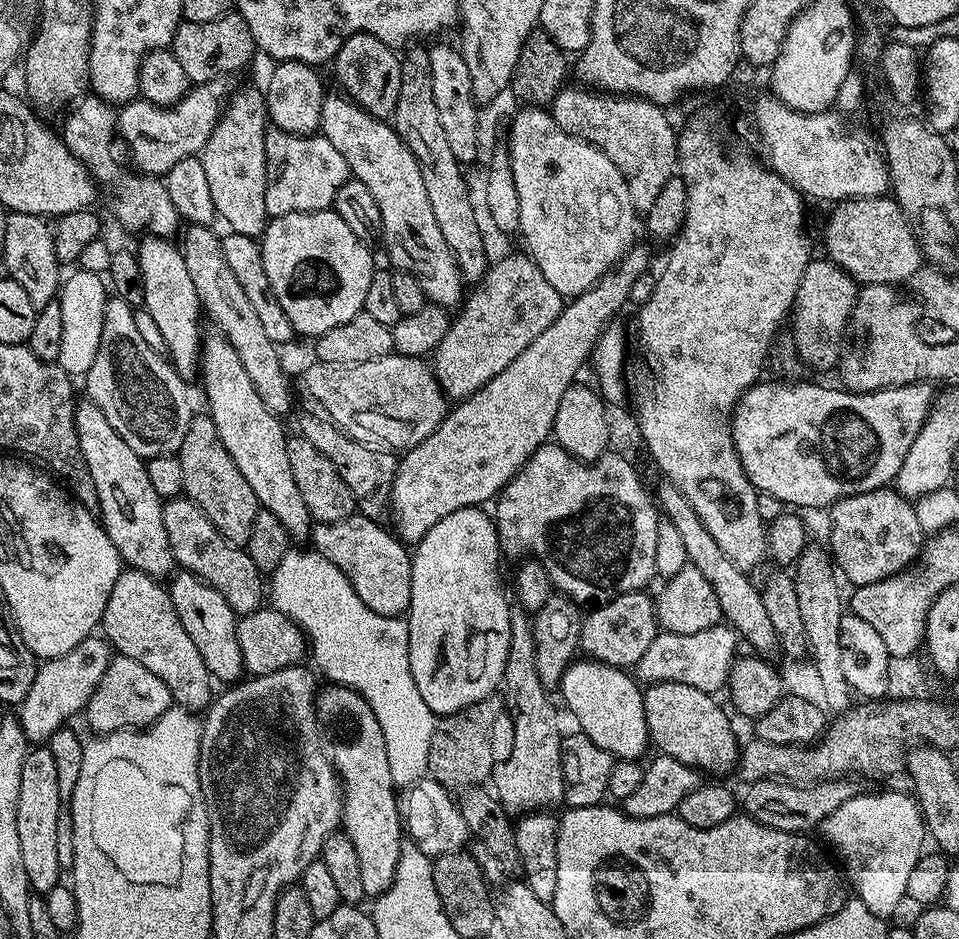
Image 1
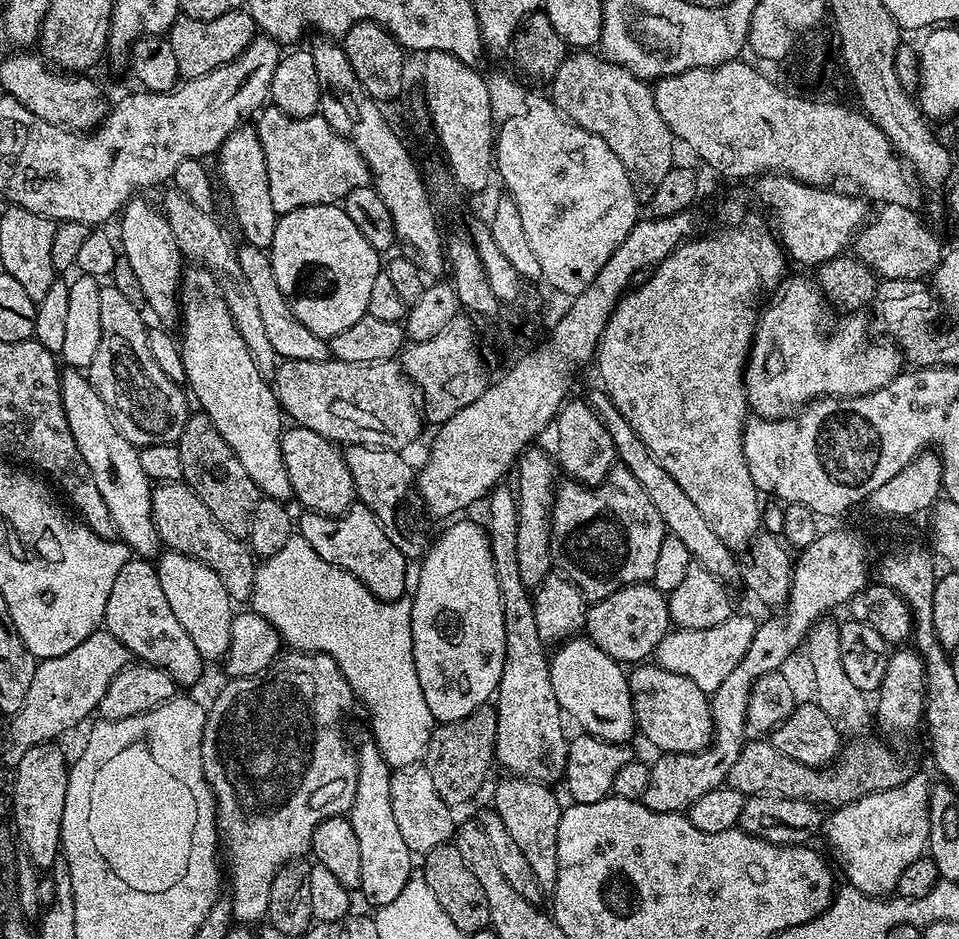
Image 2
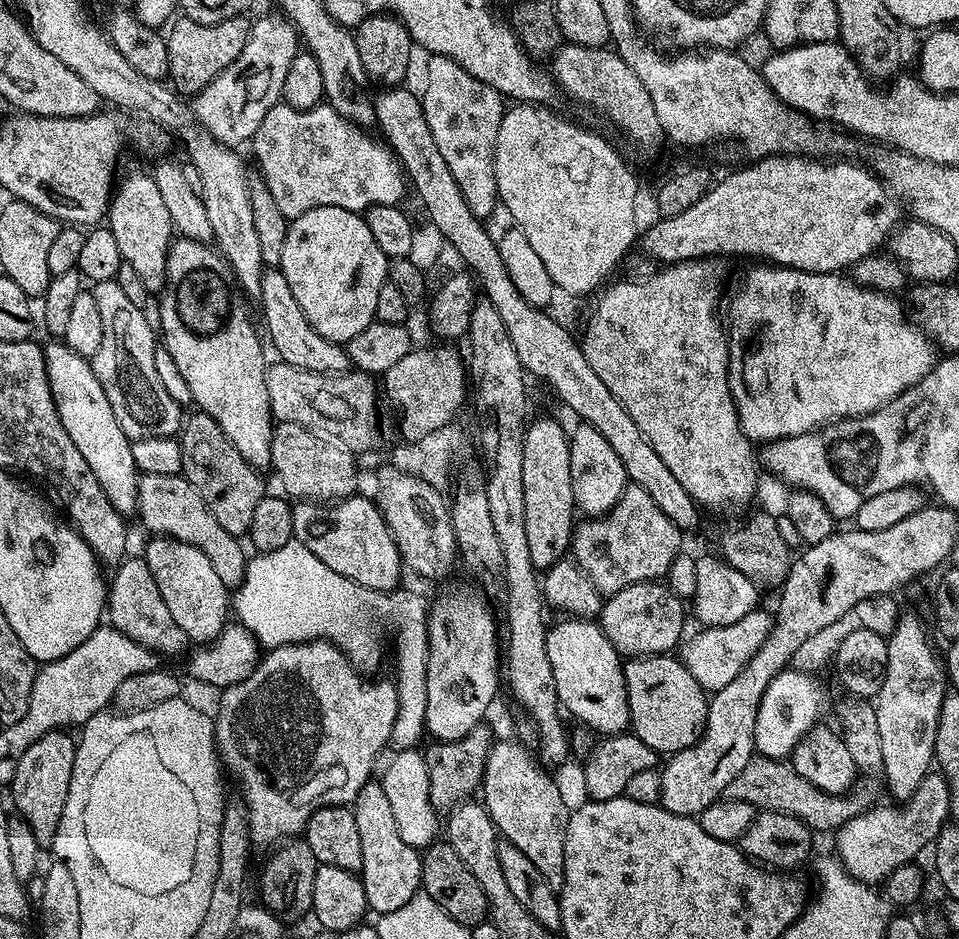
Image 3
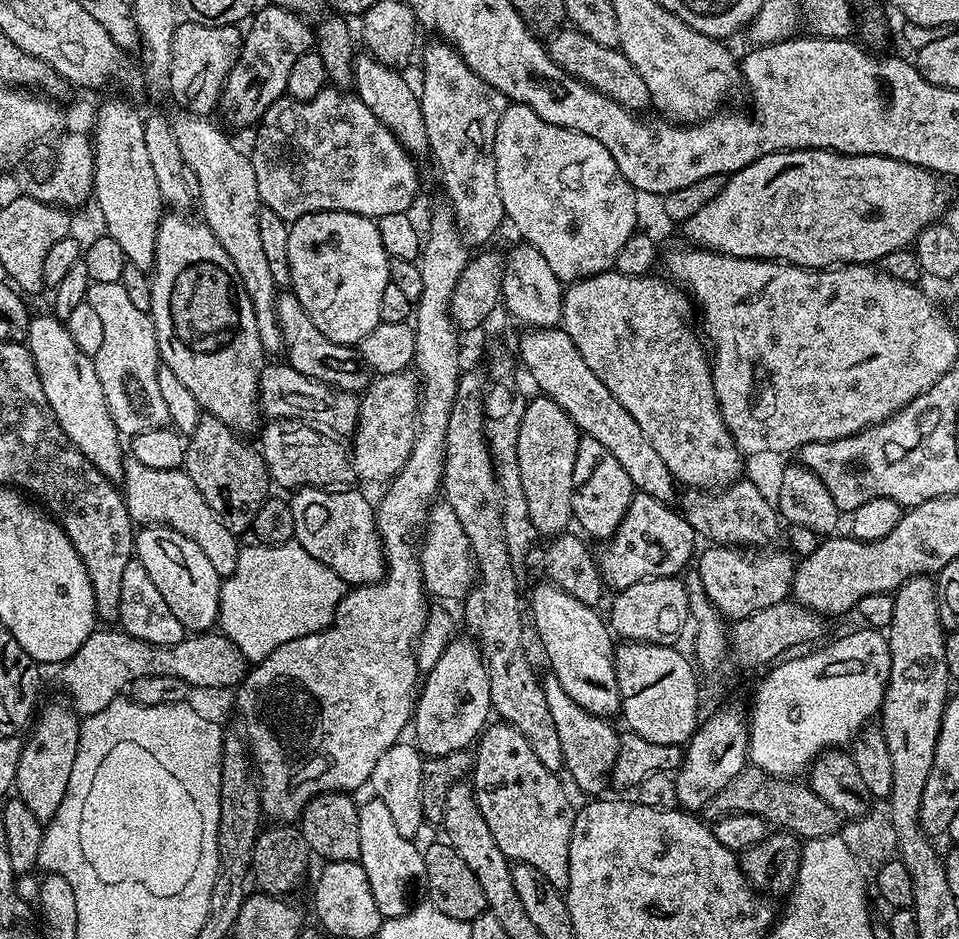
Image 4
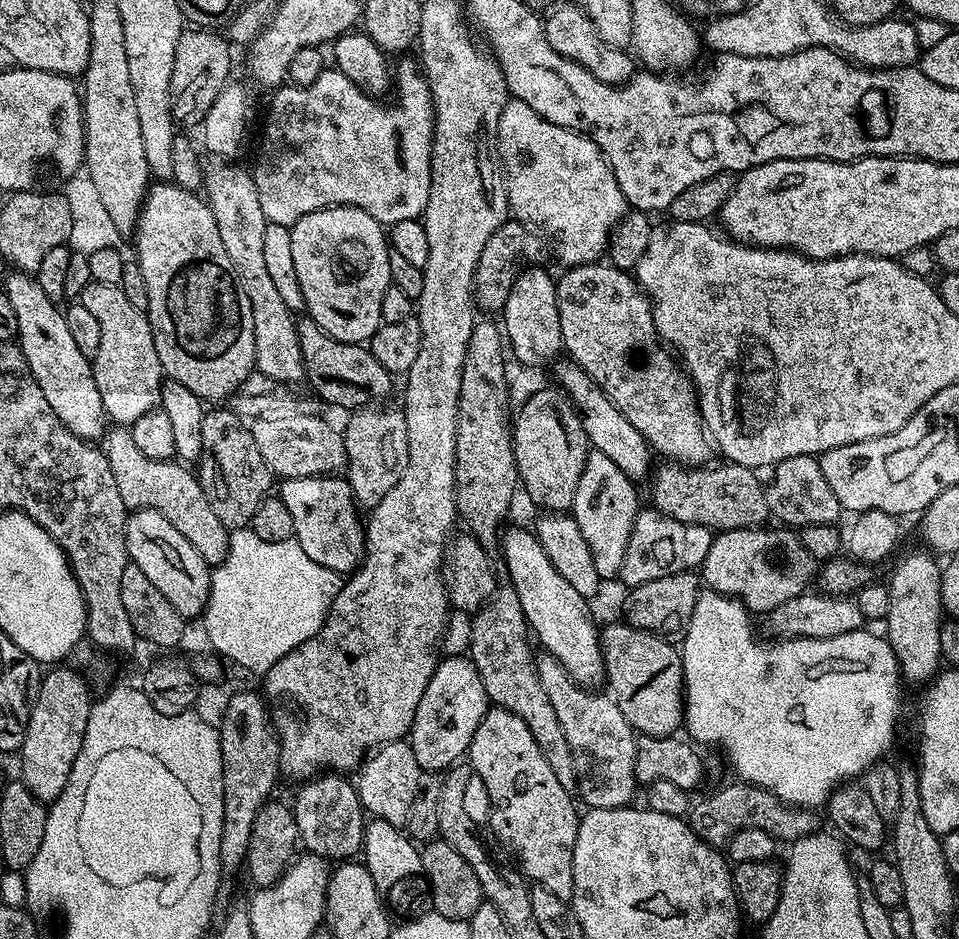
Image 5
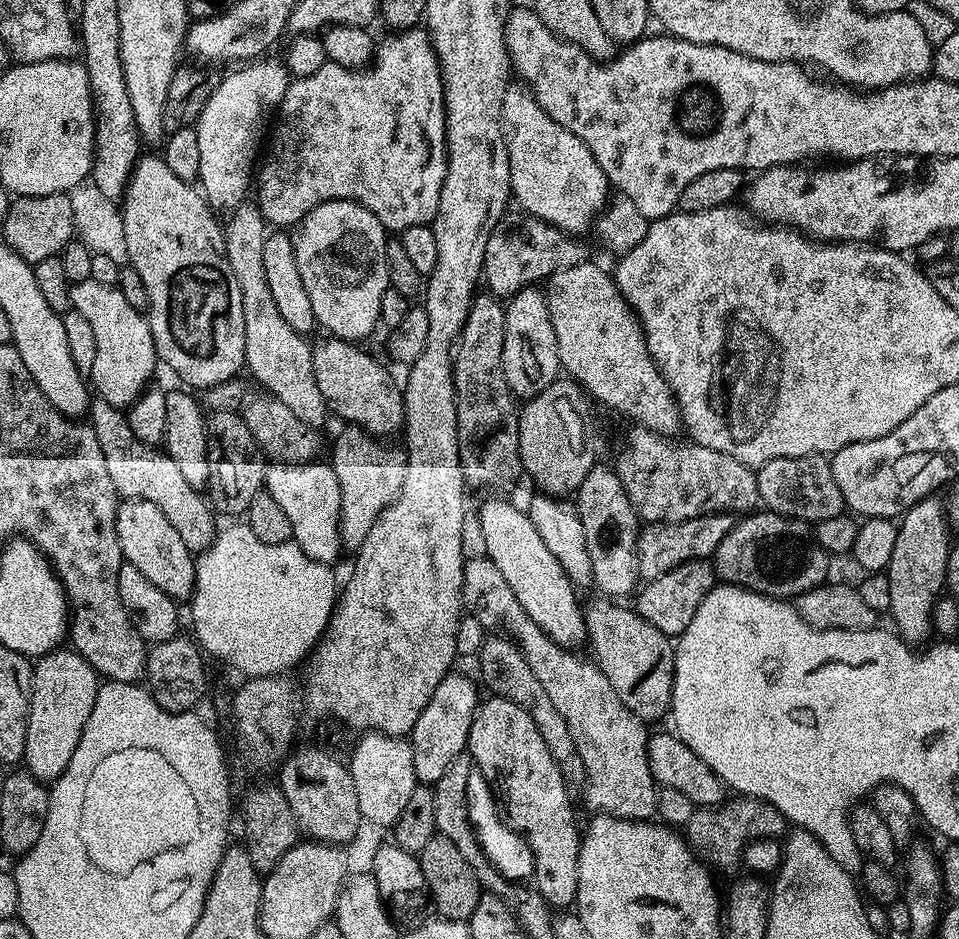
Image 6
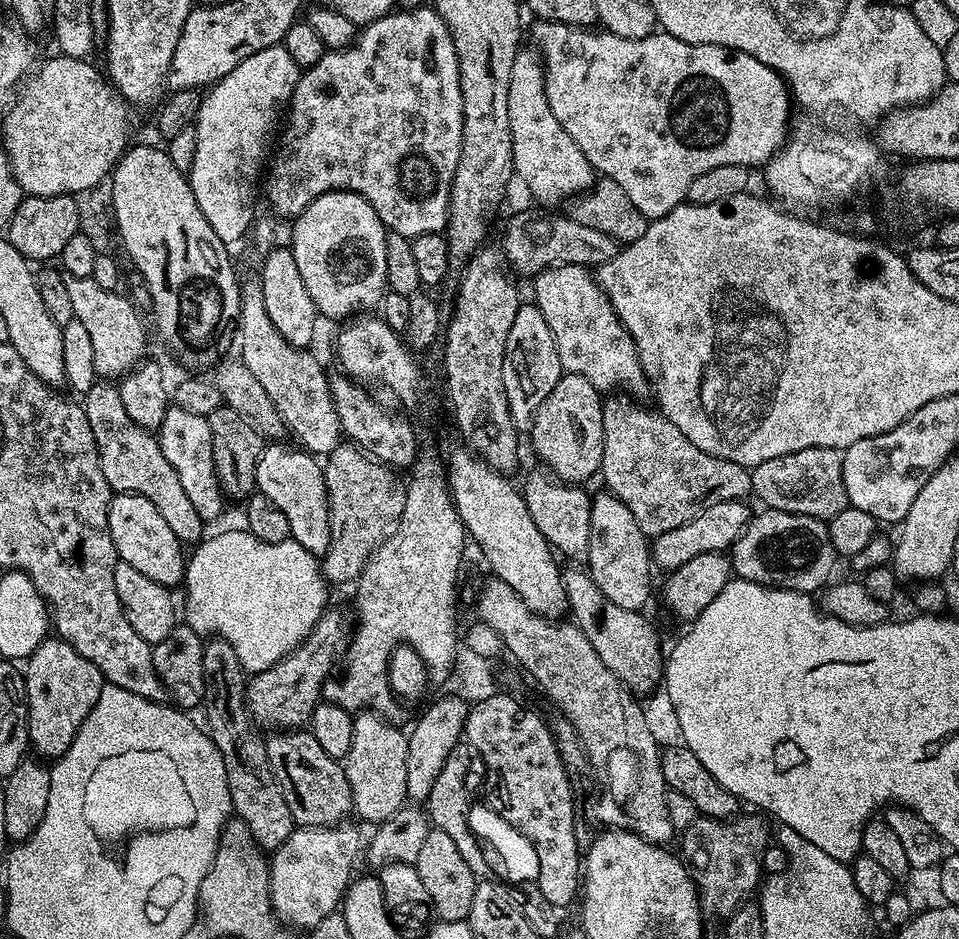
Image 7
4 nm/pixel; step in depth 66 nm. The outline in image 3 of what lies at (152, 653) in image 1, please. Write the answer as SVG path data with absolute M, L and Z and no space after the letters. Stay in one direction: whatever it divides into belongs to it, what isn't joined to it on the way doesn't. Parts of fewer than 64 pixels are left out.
M129 555L115 565L113 576L106 588L106 616L111 627L125 632L134 642L146 646L161 657L176 656L184 647L189 647L188 635L174 622L166 602L162 602L162 594L158 594L158 586L154 582L154 574L150 574L150 566L143 555Z

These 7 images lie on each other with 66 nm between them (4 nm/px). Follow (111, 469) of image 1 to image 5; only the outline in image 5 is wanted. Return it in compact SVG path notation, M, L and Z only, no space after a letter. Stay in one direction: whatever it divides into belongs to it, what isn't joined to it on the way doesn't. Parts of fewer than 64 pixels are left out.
M15 270L9 273L2 284L2 290L8 295L10 310L14 310L14 314L18 316L18 343L26 358L26 366L30 366L30 374L34 374L34 382L38 382L46 402L50 402L50 410L58 414L66 430L70 430L83 440L99 441L106 431L106 417L102 406L102 394L98 394L98 386L92 377L90 357L82 354L82 350L78 350L74 337L70 335L70 326L66 326L64 312L56 309L59 308L57 301L46 298L46 294L42 294L42 286L38 286L35 275Z

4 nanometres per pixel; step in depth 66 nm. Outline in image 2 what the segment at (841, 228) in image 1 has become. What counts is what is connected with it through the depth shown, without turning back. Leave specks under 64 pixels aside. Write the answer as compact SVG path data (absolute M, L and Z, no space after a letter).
M888 202L881 208L884 209L876 217L873 215L865 223L863 229L856 233L854 241L855 255L863 264L873 268L877 277L885 280L924 280L931 277L935 273L936 267L940 265L942 255L940 240L931 232L933 229L925 223L921 213L916 212L913 208L908 208L904 202Z

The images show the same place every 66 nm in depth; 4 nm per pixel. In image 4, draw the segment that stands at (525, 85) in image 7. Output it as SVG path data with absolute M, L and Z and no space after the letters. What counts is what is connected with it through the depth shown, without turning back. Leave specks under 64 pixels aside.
M509 103L508 109L504 111L498 122L498 130L494 134L494 162L498 174L498 194L502 194L505 217L510 221L510 224L512 220L513 226L524 235L521 237L546 258L550 268L554 270L554 274L557 275L561 282L585 280L598 275L600 272L607 272L615 265L618 250L622 250L622 246L626 244L626 238L630 238L638 228L638 224L636 224L636 199L638 199L638 193L635 188L630 186L630 182L626 182L626 178L622 178L614 158L610 158L610 150L606 150L606 146L602 146L602 142L598 142L581 132L566 130L562 126L554 126L550 122L538 118L538 114L534 114L534 110L530 110L530 106Z

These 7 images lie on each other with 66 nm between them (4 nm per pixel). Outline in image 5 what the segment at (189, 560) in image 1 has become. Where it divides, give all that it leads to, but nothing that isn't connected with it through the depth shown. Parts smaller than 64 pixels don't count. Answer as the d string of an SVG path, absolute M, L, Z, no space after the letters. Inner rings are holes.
M112 426L105 431L102 437L102 451L110 462L110 470L114 470L114 482L118 482L118 494L122 494L125 508L153 508L202 554L202 558L215 566L226 558L230 530L218 522L218 514L210 506L210 498L200 485L199 475L192 472L191 467L171 460L155 460L146 458L138 446L134 446L131 431L124 426ZM184 467L184 468L183 468Z

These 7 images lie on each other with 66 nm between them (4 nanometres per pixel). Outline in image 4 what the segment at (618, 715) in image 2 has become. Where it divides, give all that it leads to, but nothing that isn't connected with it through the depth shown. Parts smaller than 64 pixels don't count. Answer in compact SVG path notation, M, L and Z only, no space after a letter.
M543 582L532 592L530 622L536 626L536 636L544 647L551 675L562 682L562 688L578 706L595 716L612 718L620 710L620 691L616 673L614 636L609 625L591 604L570 598L566 590L551 582Z

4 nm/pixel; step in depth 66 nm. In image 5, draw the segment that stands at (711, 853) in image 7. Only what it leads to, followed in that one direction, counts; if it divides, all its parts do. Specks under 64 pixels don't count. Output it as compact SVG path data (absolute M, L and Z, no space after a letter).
M735 782L709 794L705 800L691 805L686 817L692 829L710 845L724 846L737 832L747 828L766 830L777 842L791 842L821 831L822 824L815 811L811 808L789 806L779 800L773 792L760 788L757 784Z

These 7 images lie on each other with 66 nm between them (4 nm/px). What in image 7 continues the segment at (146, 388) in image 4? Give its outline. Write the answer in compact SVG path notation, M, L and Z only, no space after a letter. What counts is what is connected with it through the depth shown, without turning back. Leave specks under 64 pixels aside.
M65 275L66 290L74 305L76 320L86 326L90 333L90 343L94 349L94 370L100 378L122 378L145 359L144 326L140 322L141 313L131 303L127 295L119 291L102 290L91 276L78 278Z

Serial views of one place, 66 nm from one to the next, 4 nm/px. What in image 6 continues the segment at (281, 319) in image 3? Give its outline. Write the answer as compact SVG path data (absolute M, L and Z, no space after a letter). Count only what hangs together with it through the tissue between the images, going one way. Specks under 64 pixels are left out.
M324 338L312 349L312 361L314 362L314 382L318 382L318 390L322 390L322 398L326 401L327 407L332 408L344 419L343 423L348 426L355 426L364 429L369 436L377 438L388 438L401 431L404 427L404 393L401 385L371 356L363 352L363 347L346 340L335 338Z

